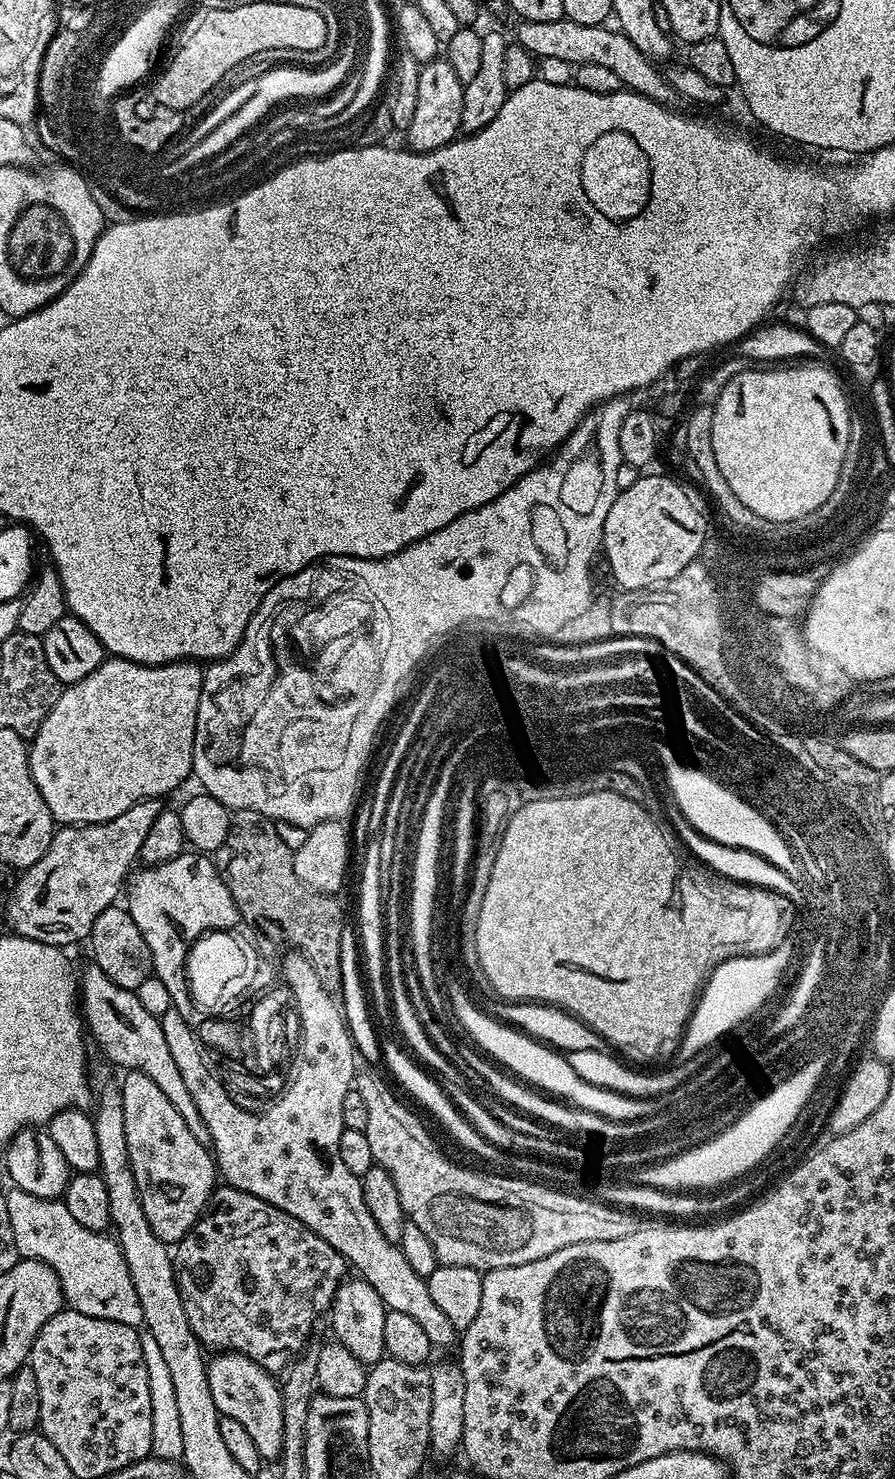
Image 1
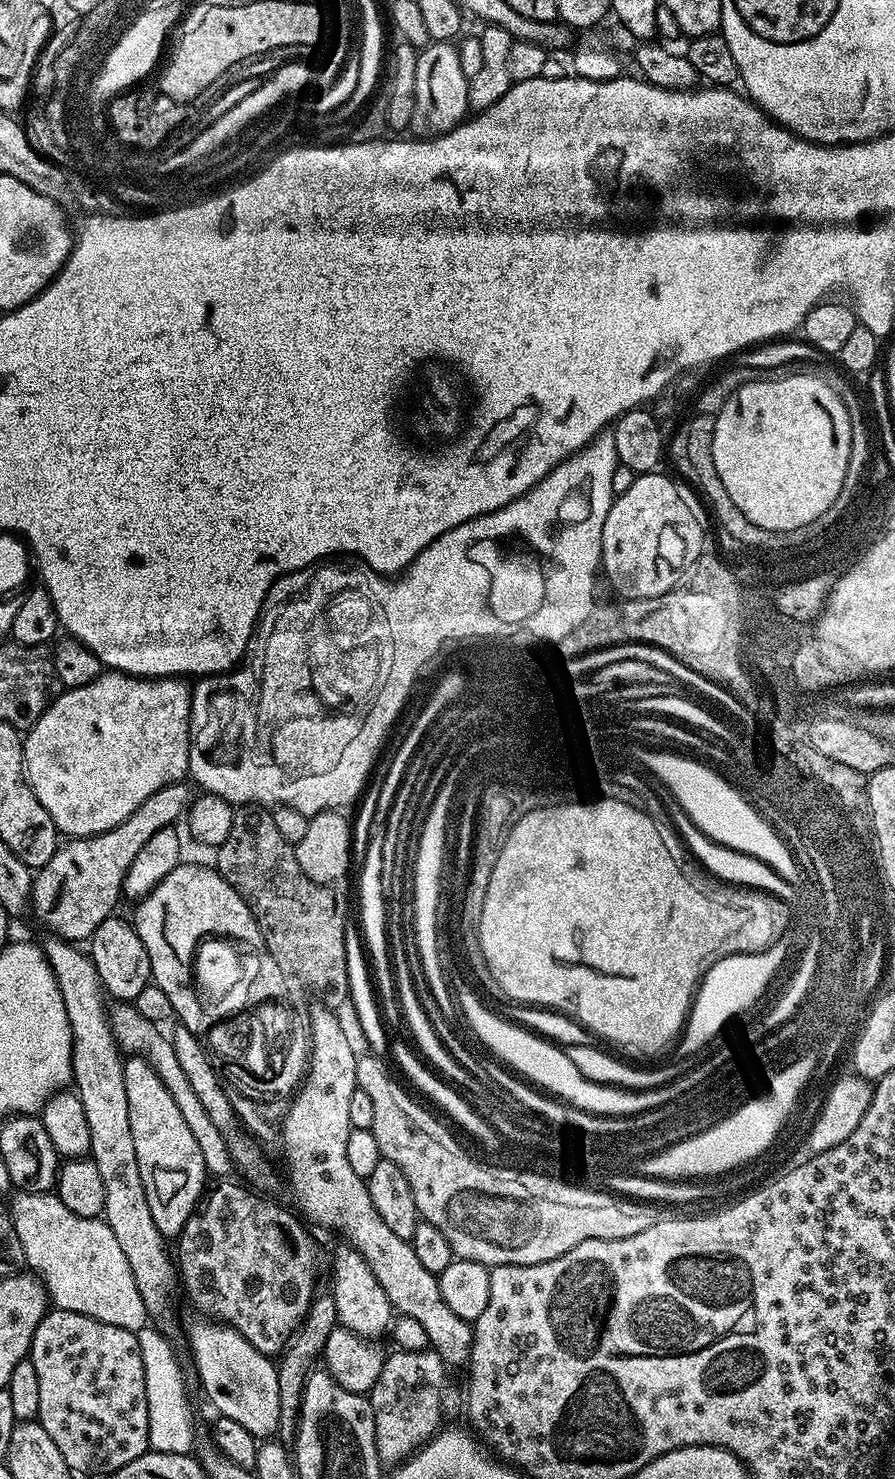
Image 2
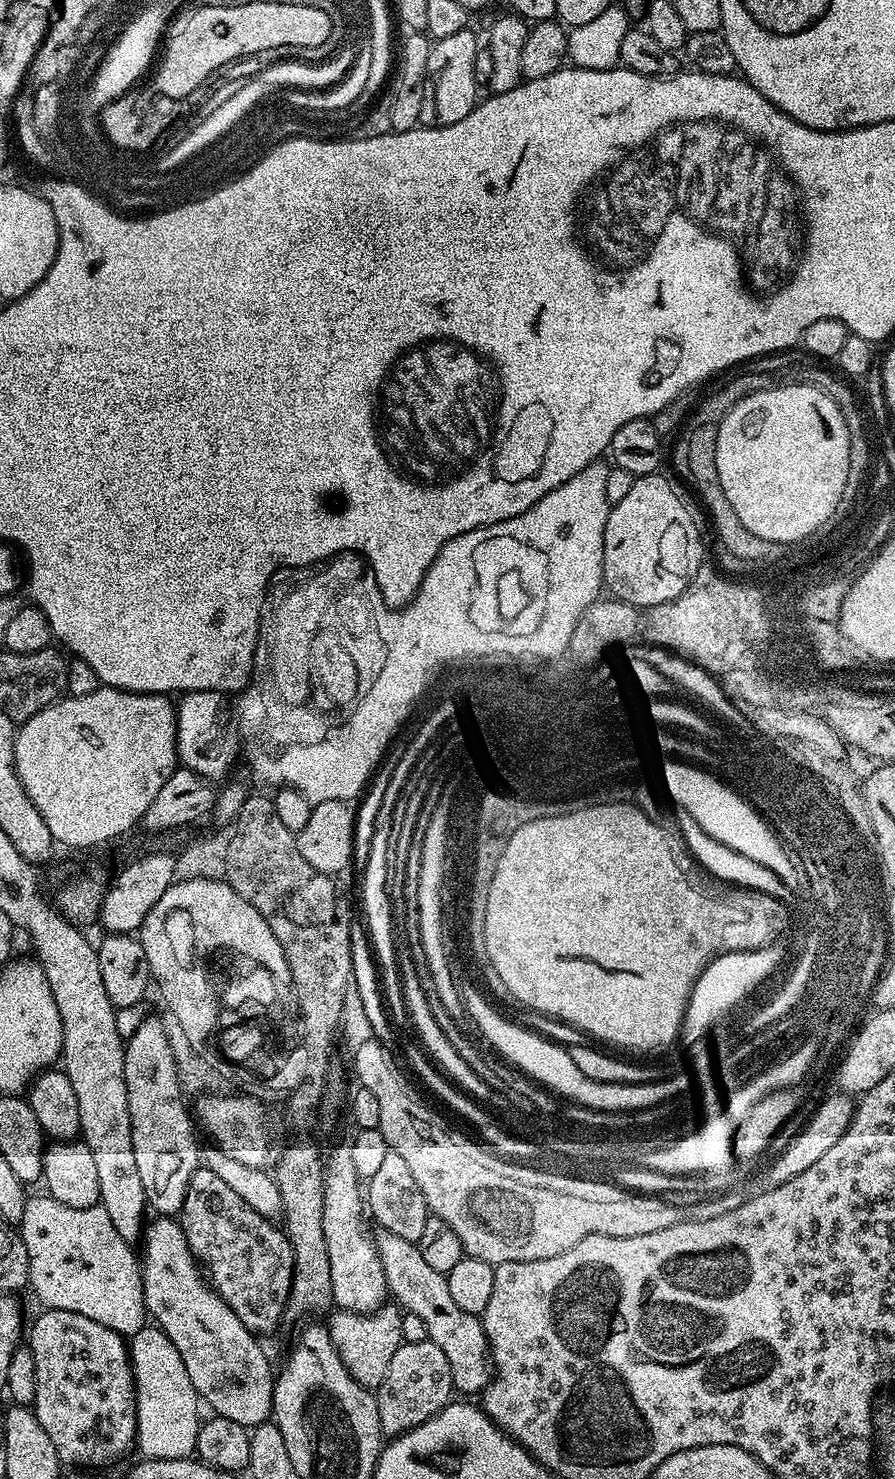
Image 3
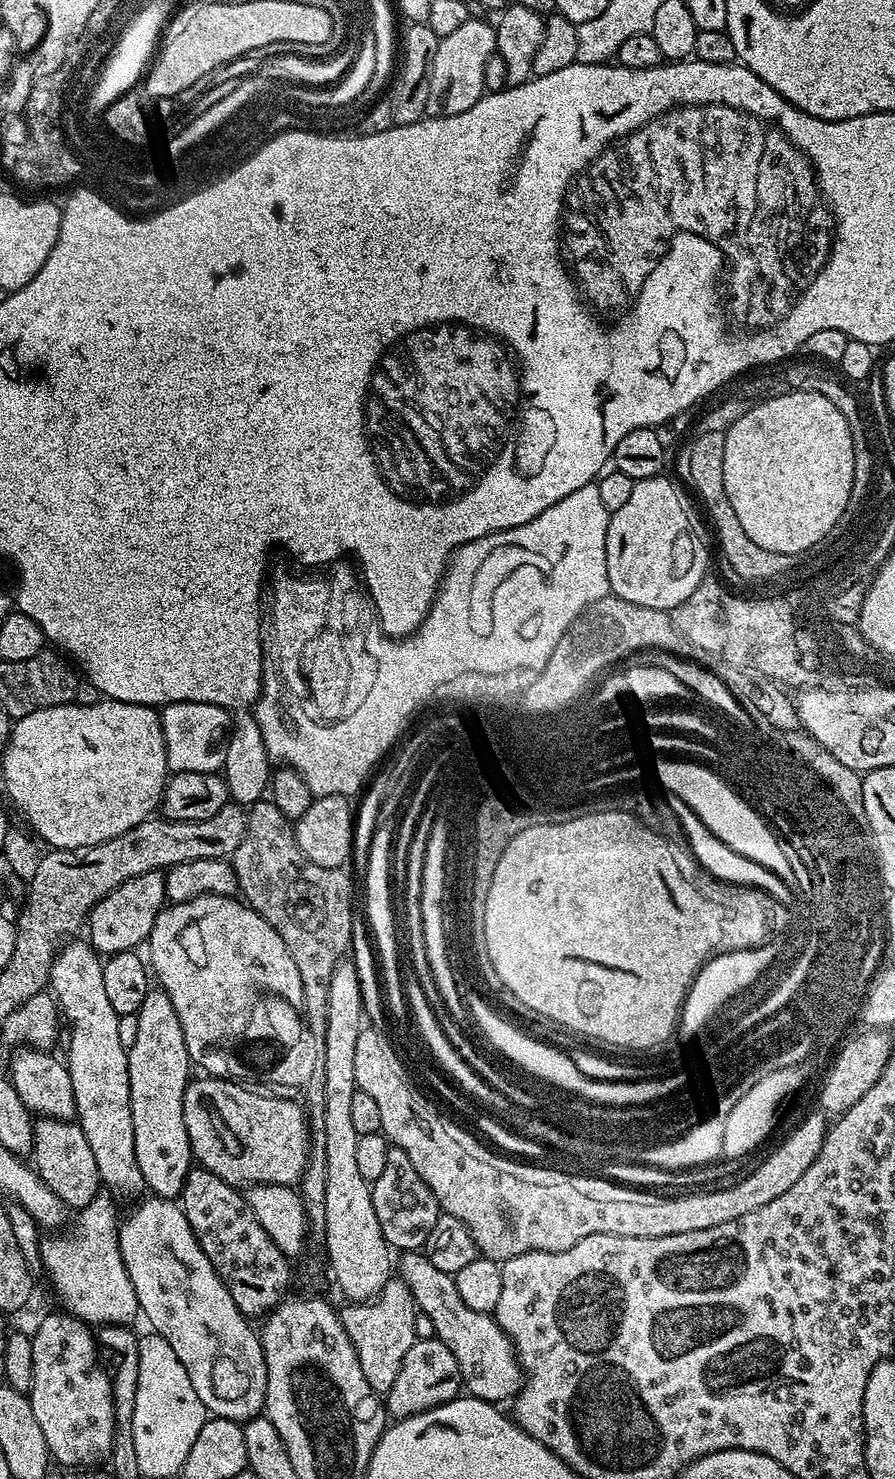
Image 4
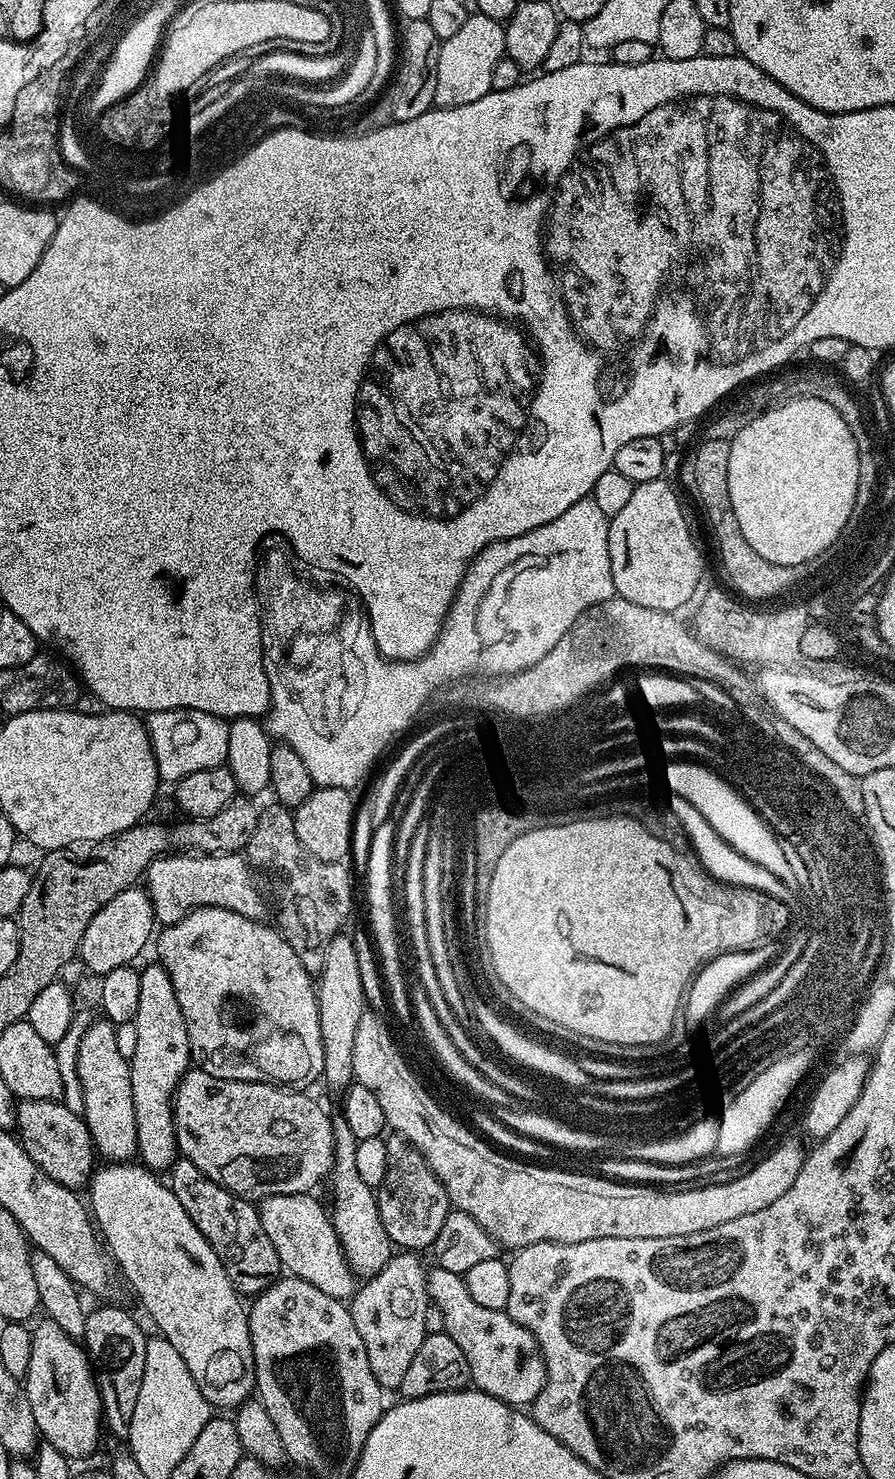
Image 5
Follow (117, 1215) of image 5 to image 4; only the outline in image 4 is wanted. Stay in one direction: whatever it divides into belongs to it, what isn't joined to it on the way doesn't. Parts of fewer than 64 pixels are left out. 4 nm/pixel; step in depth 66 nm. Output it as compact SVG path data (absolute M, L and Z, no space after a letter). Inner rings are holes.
M147 1199L119 1221L122 1258L137 1294L139 1311L148 1319L147 1327L170 1342L182 1366L186 1366L186 1374L190 1374L190 1386L194 1386L198 1398L202 1398L202 1406L212 1416L243 1422L261 1415L266 1398L266 1362L257 1329L248 1325L249 1317L238 1310L224 1279L214 1270L210 1258L206 1258L202 1246L198 1246L198 1238L194 1238L179 1203Z

